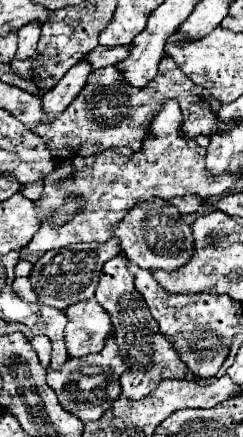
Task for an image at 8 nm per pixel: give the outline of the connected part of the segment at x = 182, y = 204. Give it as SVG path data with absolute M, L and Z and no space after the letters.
M188 194L188 196L178 196L178 198L172 198L170 202L180 210L180 214L192 214L192 212L198 212L198 208L202 206L202 196L196 196L196 194Z

